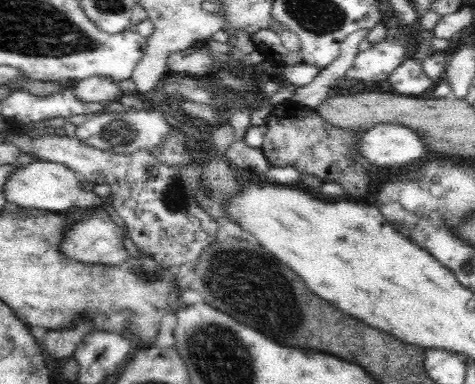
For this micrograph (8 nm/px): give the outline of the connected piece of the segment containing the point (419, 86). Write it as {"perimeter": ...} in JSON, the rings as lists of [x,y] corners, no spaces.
{"perimeter":[[[412,59],[403,60],[387,78],[392,92],[408,97],[426,97],[436,86],[423,71],[422,65]]]}

